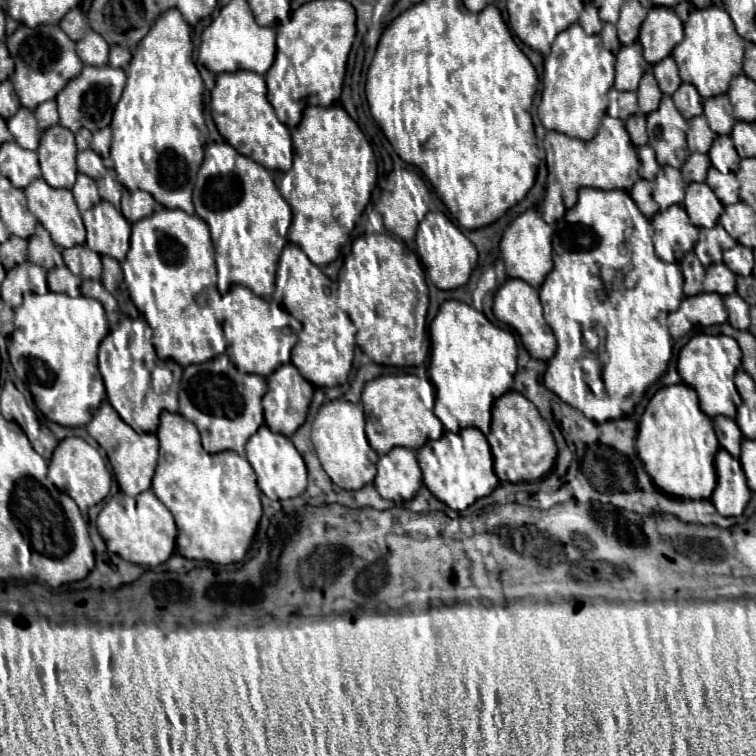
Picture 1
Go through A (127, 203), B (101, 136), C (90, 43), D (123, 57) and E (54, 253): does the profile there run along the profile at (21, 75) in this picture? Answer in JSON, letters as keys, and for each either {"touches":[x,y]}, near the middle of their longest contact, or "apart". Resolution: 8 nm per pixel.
{"A":"apart","B":"apart","C":{"touches":[78,55]},"D":"apart","E":"apart"}

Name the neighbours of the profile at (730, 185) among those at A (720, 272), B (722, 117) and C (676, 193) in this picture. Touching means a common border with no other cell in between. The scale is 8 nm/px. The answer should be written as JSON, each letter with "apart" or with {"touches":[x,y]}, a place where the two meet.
{"A":"apart","B":"apart","C":"apart"}

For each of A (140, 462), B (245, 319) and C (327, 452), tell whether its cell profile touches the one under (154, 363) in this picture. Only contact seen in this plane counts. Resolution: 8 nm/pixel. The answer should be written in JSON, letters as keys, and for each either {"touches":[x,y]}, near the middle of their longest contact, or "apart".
{"A":{"touches":[126,422]},"B":"apart","C":"apart"}

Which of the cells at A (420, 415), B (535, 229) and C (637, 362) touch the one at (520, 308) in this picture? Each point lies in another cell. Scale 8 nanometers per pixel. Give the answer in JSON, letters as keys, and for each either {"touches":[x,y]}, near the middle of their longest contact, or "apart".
{"A":"apart","B":{"touches":[524,280]},"C":{"touches":[552,332]}}

